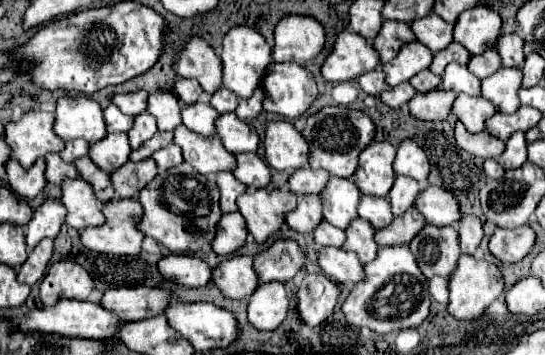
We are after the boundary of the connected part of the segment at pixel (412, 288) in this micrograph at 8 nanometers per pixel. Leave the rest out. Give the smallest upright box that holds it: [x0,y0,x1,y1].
[343,246,429,334]

